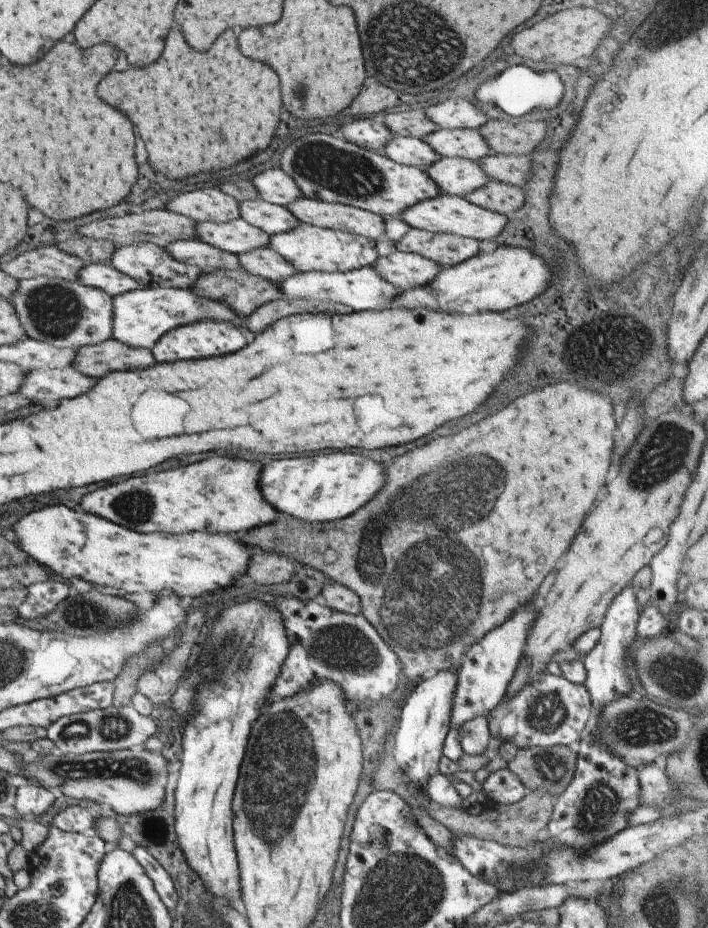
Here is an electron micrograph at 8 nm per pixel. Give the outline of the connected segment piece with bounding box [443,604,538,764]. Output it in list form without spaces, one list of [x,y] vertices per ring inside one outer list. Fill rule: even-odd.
[[[528,604],[528,608],[514,612],[502,626],[494,628],[486,634],[486,638],[479,639],[459,664],[456,690],[452,698],[452,710],[450,710],[450,730],[446,734],[443,745],[444,759],[450,764],[456,764],[464,750],[460,746],[460,726],[476,716],[486,717],[503,700],[514,672],[522,658],[522,650],[526,648],[526,640],[530,636],[530,630],[536,622],[538,610],[534,604]]]

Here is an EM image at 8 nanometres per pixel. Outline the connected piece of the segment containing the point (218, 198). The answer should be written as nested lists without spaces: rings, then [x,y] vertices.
[[[200,188],[174,196],[164,209],[192,220],[216,223],[231,222],[240,217],[240,208],[232,196],[218,188]]]

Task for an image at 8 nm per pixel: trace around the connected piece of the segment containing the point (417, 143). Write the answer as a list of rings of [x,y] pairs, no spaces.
[[[392,135],[384,144],[386,158],[398,163],[420,169],[432,166],[434,162],[442,160],[426,142],[413,137]]]

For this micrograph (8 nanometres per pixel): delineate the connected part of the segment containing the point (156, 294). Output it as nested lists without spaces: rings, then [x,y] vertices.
[[[142,287],[113,297],[112,338],[134,348],[151,349],[166,332],[196,320],[207,319],[232,322],[240,329],[244,327],[244,321],[236,316],[234,310],[228,308],[226,302],[222,304],[212,298],[202,298],[192,289]]]

